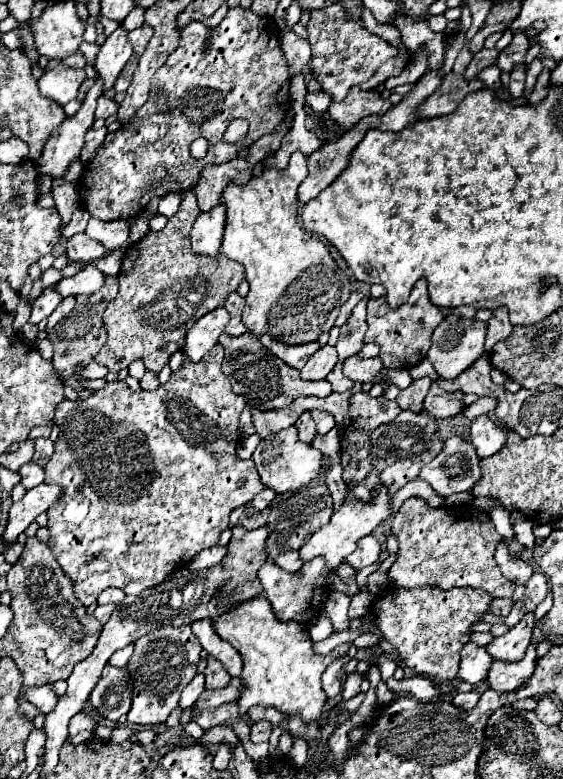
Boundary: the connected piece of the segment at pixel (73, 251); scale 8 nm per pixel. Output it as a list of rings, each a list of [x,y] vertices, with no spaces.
[[[85,233],[73,235],[67,241],[67,257],[69,261],[79,261],[79,263],[91,263],[107,255],[107,249],[99,243],[89,239]]]

